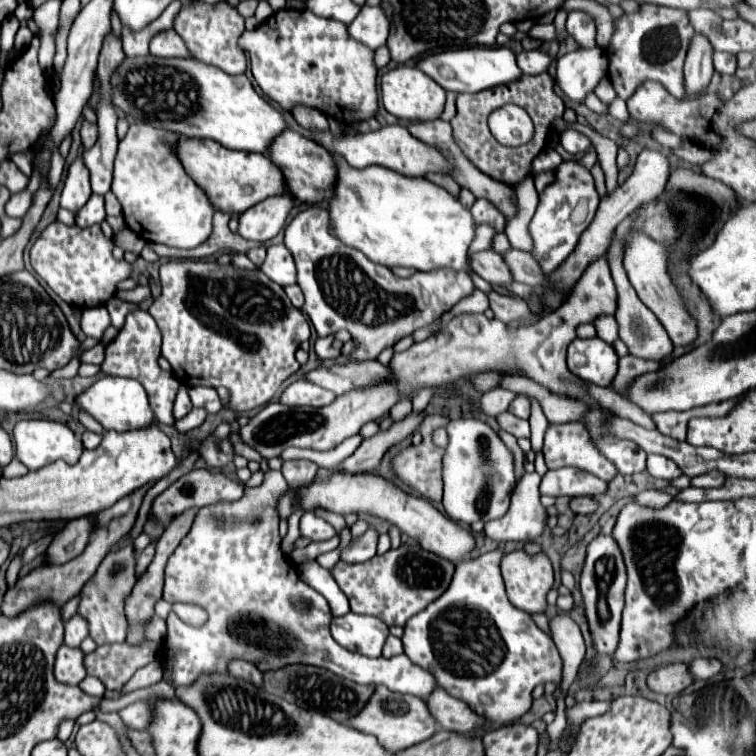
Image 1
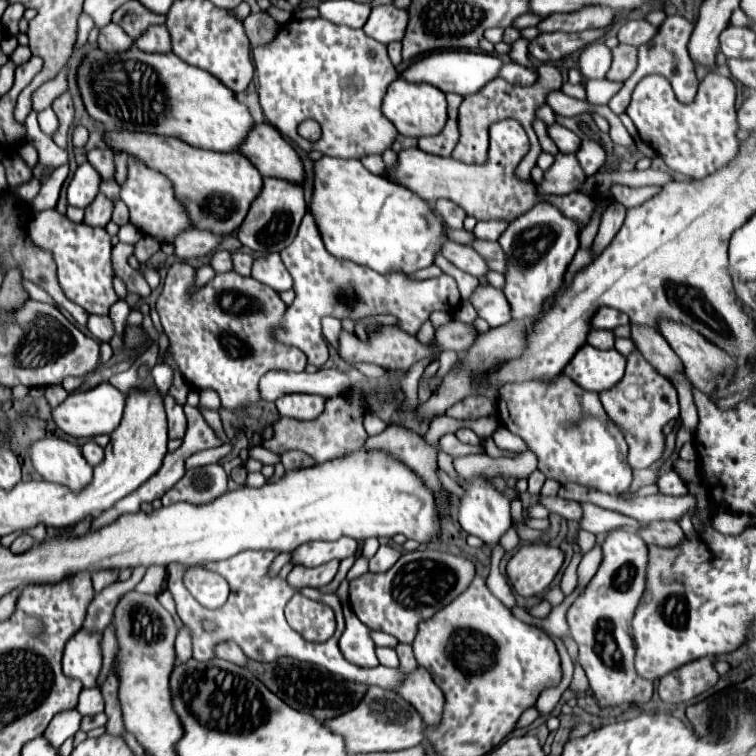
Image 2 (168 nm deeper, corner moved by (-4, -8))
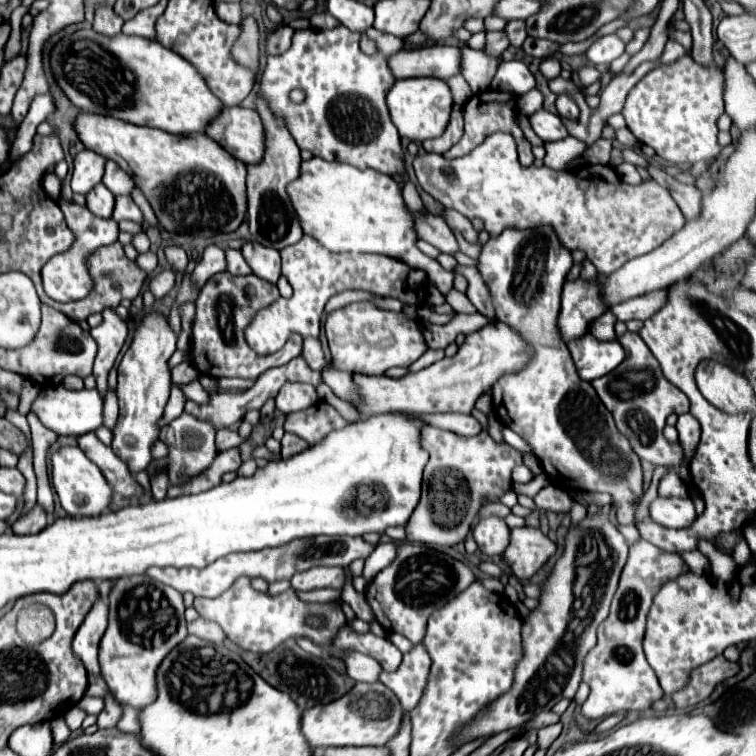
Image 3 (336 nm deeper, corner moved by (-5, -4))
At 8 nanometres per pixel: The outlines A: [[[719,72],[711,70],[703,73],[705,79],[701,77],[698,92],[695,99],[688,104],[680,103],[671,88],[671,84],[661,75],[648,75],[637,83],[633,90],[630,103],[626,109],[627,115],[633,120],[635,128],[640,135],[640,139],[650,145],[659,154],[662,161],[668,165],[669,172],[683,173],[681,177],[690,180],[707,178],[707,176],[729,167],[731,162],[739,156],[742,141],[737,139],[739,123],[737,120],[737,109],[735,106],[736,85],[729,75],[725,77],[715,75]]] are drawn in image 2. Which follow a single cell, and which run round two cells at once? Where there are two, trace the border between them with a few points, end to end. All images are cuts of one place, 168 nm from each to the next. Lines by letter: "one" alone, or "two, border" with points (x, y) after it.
A: one

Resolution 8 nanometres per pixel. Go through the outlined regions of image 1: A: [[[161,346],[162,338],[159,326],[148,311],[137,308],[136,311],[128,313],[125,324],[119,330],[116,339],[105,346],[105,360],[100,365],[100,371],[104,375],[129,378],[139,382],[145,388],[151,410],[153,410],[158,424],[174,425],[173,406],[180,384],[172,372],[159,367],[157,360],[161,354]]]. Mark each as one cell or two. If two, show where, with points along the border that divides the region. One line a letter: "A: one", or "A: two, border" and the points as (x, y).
A: one

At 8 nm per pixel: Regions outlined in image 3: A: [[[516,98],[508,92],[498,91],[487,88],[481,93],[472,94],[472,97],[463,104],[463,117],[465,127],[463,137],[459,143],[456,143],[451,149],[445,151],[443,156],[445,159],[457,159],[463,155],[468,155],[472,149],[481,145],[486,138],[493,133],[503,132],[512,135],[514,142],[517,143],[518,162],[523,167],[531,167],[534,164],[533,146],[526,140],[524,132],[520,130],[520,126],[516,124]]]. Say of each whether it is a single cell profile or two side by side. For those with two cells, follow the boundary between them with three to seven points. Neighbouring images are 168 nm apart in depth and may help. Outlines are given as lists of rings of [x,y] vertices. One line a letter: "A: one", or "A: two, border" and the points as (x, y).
A: one

